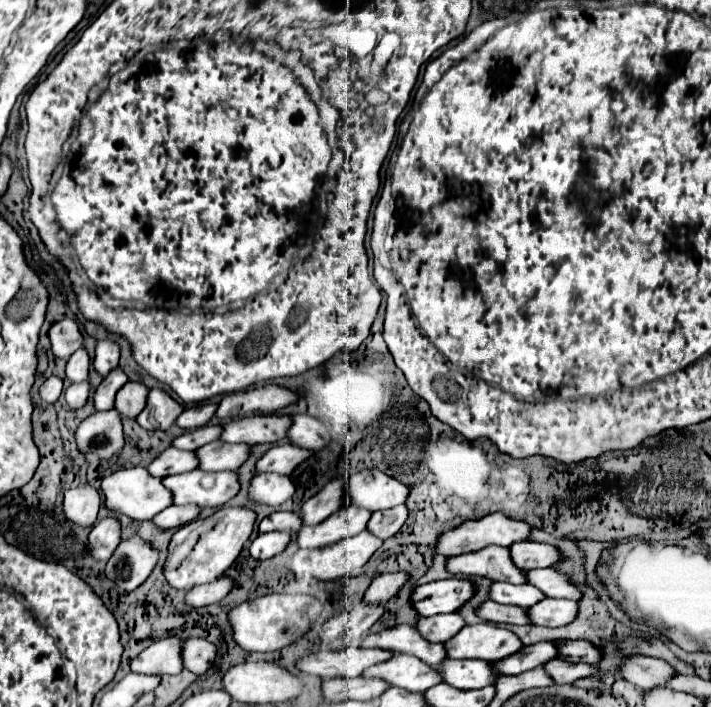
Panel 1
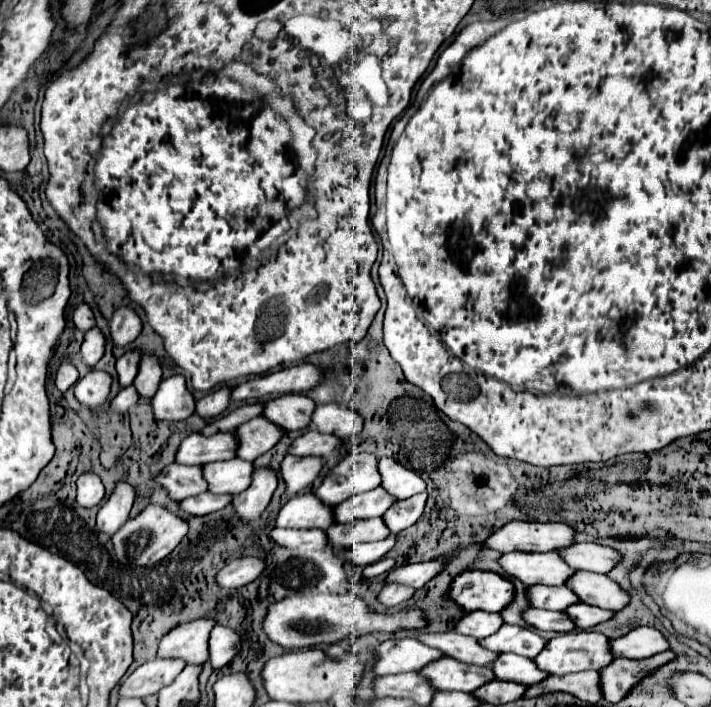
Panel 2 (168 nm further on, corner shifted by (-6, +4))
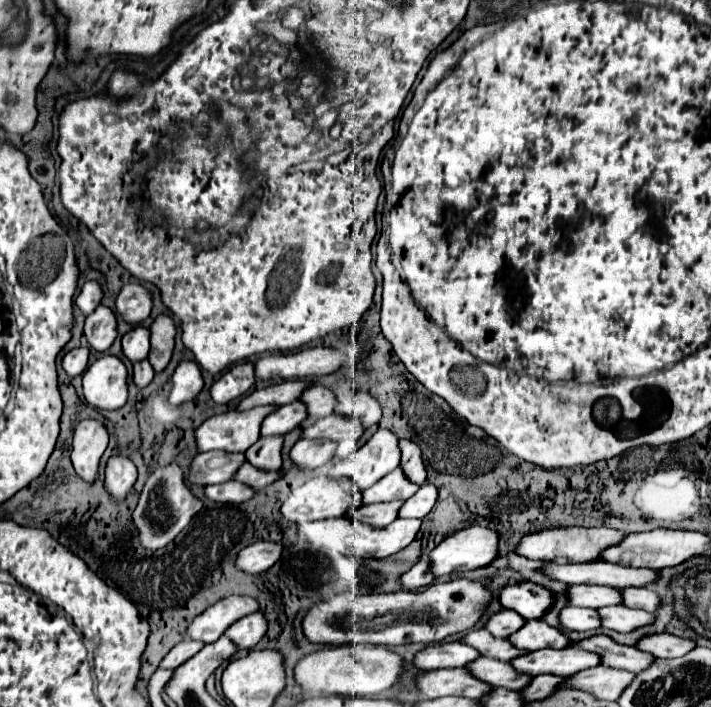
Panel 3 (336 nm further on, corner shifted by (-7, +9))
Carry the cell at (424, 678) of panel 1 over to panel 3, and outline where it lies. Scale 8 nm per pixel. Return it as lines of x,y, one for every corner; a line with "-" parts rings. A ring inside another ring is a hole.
480,657
472,665
468,665
468,669
472,671
474,677
488,681
492,687
506,687
506,689
520,691
524,689
524,685
528,685
528,681
532,681
530,675
516,673
516,669
512,669
510,663
496,661
490,657

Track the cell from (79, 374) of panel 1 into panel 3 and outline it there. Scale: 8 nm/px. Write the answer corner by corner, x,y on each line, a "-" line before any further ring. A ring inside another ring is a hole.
98,305
88,317
84,325
84,335
88,339
88,345
96,351
108,351
108,347
114,343
118,331
116,315
110,307

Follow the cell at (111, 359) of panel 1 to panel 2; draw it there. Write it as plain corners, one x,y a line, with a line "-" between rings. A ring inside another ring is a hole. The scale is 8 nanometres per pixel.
123,306
119,310
115,310
111,322
109,322
109,328
111,328
111,340
113,340
113,346
117,348
125,348
129,346
141,332
141,320
139,316

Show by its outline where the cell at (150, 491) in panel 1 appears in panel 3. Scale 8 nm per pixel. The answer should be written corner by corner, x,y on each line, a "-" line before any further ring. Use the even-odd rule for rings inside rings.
206,451
196,455
190,467
190,483
202,483
202,485
214,485
230,481
236,475
236,469
240,469
240,463
244,463
244,453
224,453
224,451

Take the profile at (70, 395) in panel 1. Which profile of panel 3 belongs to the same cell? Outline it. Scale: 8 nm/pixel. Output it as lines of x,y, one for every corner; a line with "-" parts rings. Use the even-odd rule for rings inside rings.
102,355
84,371
84,397
98,409
120,409
128,399
128,369
114,355

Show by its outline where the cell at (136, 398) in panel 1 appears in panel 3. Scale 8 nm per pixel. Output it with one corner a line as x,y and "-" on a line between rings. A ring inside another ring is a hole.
158,315
150,327
150,353
148,353
148,359
154,367
156,373
164,371
166,365
170,363
170,357
172,357
172,351
174,351
174,337
176,337
176,325
172,321
172,317
168,315

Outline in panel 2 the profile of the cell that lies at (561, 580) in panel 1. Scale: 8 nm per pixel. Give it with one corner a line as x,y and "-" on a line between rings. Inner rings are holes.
577,570
575,578
567,582
567,588
575,590
575,596
579,596
579,600
613,612
621,610
629,602
627,592
623,592
619,584
615,584
605,574
591,574
585,570

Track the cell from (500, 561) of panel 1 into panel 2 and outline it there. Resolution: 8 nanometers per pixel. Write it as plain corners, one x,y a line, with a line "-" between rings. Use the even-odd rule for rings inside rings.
517,550
511,554
501,554
501,568
523,584
551,584
561,586
575,570
569,568
559,554
519,554

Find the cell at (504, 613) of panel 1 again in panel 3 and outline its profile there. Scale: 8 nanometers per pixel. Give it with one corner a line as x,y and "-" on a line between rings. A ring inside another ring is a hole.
566,607
560,613
560,621
564,627
572,631
592,631
600,629
600,615
594,609
582,609
582,607

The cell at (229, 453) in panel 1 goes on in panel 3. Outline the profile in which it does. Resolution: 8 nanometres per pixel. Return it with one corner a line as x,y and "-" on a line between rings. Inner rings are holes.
292,401
270,413
262,423
262,435
286,435
296,429
306,419
306,409
302,401

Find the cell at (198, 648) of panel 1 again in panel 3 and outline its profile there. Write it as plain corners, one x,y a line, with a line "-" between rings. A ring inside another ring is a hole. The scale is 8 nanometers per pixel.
256,611
232,623
226,631
226,637
236,641
238,649
252,649
264,637
266,627
268,627
266,617
260,611

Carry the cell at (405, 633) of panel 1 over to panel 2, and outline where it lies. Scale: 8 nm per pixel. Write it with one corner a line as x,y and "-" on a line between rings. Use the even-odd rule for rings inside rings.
415,632
413,638
431,648
443,650
443,654
449,658
455,658
455,660
467,662
467,664
475,664
475,666
487,666
499,656
497,652
489,652
489,650
481,648
477,638
463,636
457,632
435,632
435,634

